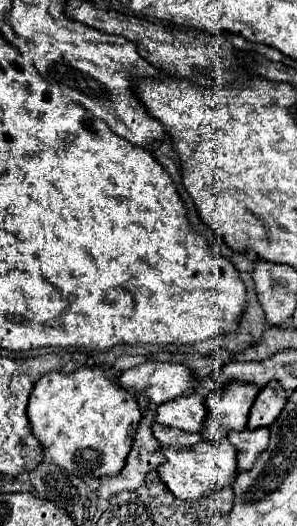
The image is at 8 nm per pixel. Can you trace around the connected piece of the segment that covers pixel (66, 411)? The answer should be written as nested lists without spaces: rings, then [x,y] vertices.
[[[81,367],[71,375],[63,373],[47,373],[43,375],[31,393],[29,399],[29,421],[35,437],[41,441],[49,459],[55,465],[61,465],[67,473],[77,477],[107,477],[117,475],[125,465],[125,457],[129,455],[129,447],[133,445],[133,433],[139,425],[141,411],[137,399],[131,391],[125,391],[117,385],[117,375],[121,371],[115,367]]]

